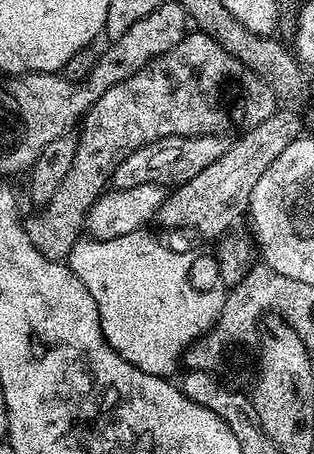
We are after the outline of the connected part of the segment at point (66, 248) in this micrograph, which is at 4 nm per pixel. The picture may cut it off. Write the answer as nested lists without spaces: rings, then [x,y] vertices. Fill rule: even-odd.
[[[198,30],[185,34],[184,39],[174,45],[174,49],[152,59],[126,81],[106,89],[106,93],[102,93],[102,97],[98,97],[98,101],[94,101],[94,105],[85,113],[78,127],[74,163],[70,165],[70,171],[66,173],[62,185],[58,185],[52,200],[35,212],[32,223],[30,219],[30,234],[34,245],[48,259],[67,260],[74,245],[82,238],[88,210],[109,186],[114,169],[118,169],[120,162],[130,157],[130,153],[142,149],[142,145],[171,135],[223,136],[228,133],[224,131],[231,127],[256,127],[266,122],[276,110],[276,96],[249,67],[242,65],[242,61],[226,53],[226,49],[222,49],[222,45],[218,45],[218,41],[209,35],[203,35]]]

